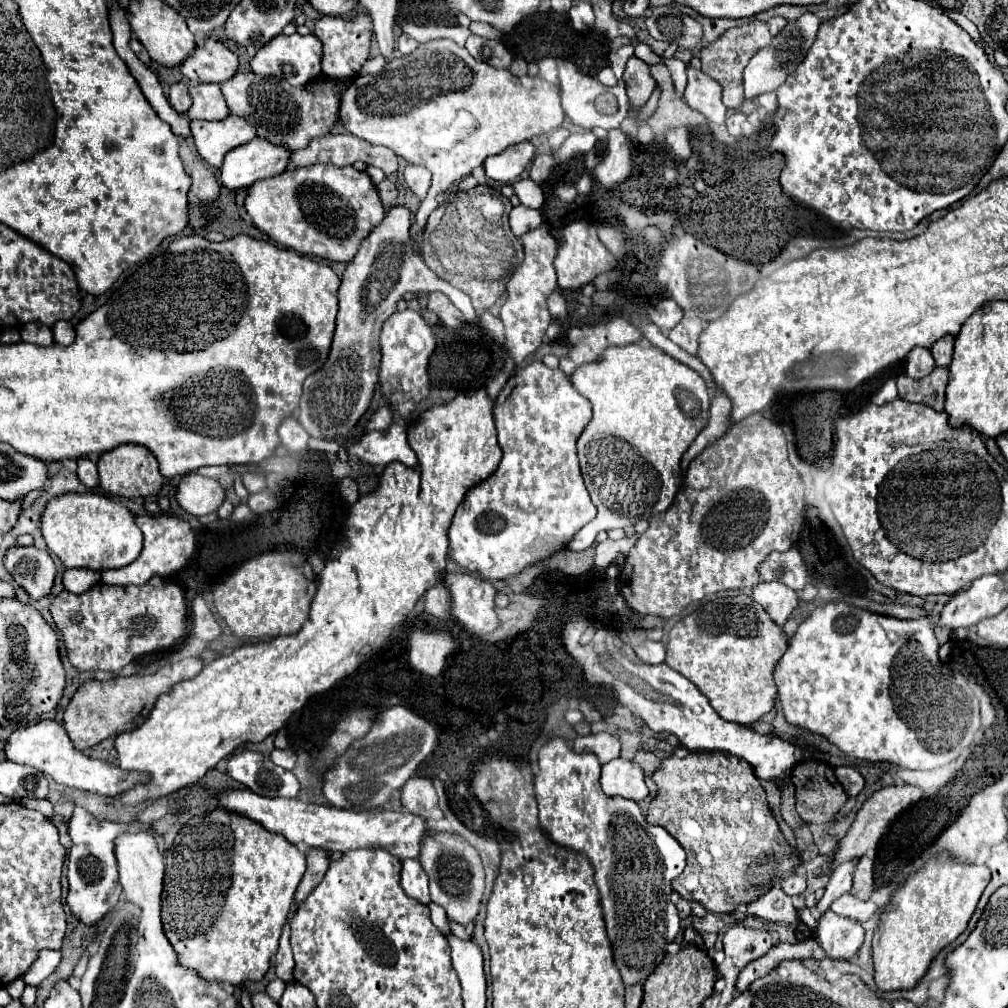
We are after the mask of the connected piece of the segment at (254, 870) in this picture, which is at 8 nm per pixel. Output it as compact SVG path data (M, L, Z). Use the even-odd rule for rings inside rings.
M224 808L192 816L166 852L162 892L164 930L174 950L178 950L182 964L198 970L208 982L230 982L236 986L246 980L260 980L270 968L270 958L278 950L278 940L304 872L306 856L282 834L268 832L262 824Z

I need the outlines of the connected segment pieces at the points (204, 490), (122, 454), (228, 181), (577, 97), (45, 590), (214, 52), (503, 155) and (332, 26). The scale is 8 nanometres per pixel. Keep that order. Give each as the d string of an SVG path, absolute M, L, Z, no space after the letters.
M192 474L184 476L176 486L178 506L192 516L206 516L210 512L216 512L224 500L226 490L216 478Z
M118 446L112 452L106 452L98 460L98 474L100 474L100 486L106 494L122 496L122 498L148 498L156 496L164 484L164 478L158 470L156 458L144 448L144 446Z
M254 138L226 154L220 168L220 180L226 188L248 188L252 182L282 174L290 162L292 152L282 144Z
M566 60L566 68L562 68L562 108L566 112L566 116L580 128L592 130L592 128L604 128L604 130L616 130L620 128L620 122L626 118L630 108L628 96L624 94L622 88L622 76L618 78L618 84L608 88L604 84L600 84L594 76L582 74L574 62Z
M12 546L4 556L4 568L32 600L40 600L50 594L56 566L46 550L38 550L36 546Z
M206 38L202 44L196 44L194 52L190 54L190 58L186 58L180 66L178 66L180 74L192 82L224 82L226 78L232 78L234 72L238 70L238 56L234 52L230 52L222 42L214 40L214 38Z
M518 142L514 146L508 146L500 154L488 156L484 160L484 172L490 180L510 184L522 176L532 158L534 158L532 142Z
M358 12L352 18L340 16L322 16L316 22L314 34L324 42L324 58L322 72L332 80L350 80L356 78L370 56L370 40L372 40L372 16L366 12Z

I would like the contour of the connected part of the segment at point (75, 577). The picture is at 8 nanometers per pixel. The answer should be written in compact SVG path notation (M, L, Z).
M66 570L64 576L62 576L62 584L68 592L74 592L74 594L82 594L86 590L90 590L92 586L96 586L100 582L100 572L94 572L94 570Z

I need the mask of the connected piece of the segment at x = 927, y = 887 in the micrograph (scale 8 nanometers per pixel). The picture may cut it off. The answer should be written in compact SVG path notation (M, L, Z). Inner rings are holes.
M946 852L934 856L922 870L908 876L906 884L882 910L880 926L872 938L876 988L880 992L894 992L918 986L936 954L966 930L988 882L990 870L986 866L960 864Z

